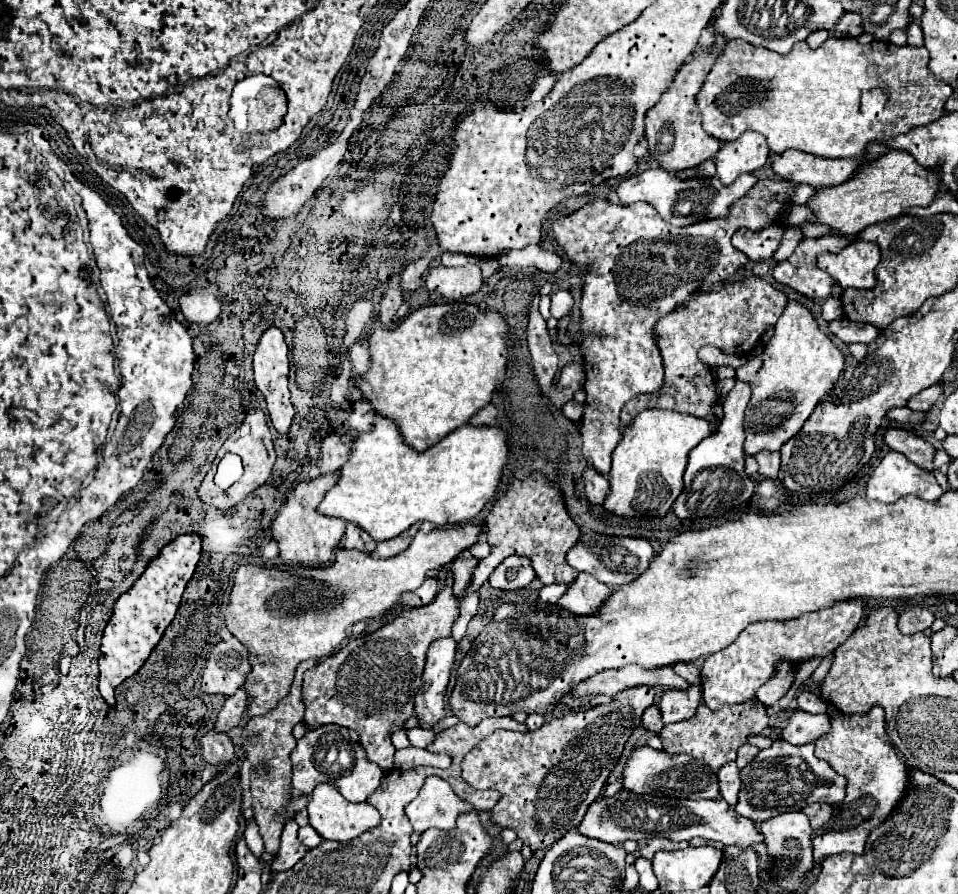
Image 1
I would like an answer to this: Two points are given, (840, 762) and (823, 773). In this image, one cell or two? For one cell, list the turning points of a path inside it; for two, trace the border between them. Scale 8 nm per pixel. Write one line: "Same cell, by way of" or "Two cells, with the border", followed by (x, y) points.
Two cells, with the border (815, 754), (819, 760), (824, 760), (827, 764), (830, 764), (837, 774), (847, 779), (845, 798), (838, 804), (832, 805)

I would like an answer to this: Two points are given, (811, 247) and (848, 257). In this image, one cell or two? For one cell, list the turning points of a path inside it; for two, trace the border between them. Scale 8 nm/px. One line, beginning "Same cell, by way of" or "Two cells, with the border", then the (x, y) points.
Two cells, with the border (836, 284), (836, 280), (833, 277), (830, 277), (827, 272), (819, 268), (817, 258), (822, 253), (840, 252), (858, 239)

